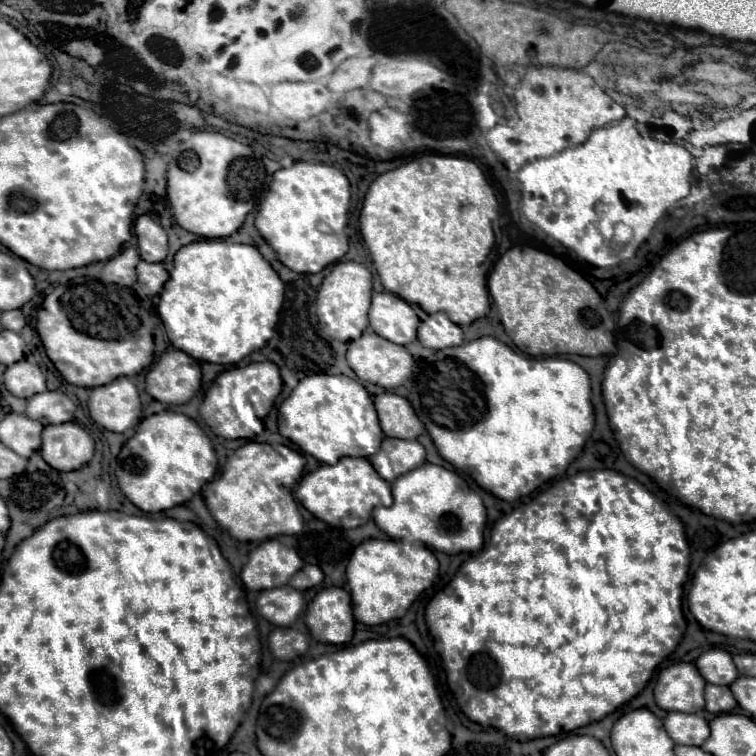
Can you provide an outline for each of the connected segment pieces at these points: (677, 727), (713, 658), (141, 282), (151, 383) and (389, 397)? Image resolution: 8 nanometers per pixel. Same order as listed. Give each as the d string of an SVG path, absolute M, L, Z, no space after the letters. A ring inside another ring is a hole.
M672 711L664 717L664 727L676 745L702 745L708 735L708 721L700 715Z
M710 649L702 653L696 663L700 675L714 685L730 685L738 677L738 669L734 667L734 661L730 653L722 649Z
M140 261L138 267L136 267L136 271L138 271L138 279L133 289L141 299L161 293L164 283L170 277L162 263Z
M184 351L162 353L146 375L146 391L160 403L188 403L200 389L200 363Z
M382 393L374 397L374 405L386 437L416 439L418 435L422 435L424 425L404 397L396 393Z

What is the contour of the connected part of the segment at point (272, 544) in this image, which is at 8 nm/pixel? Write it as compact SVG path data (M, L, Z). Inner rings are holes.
M268 539L250 553L240 579L252 591L282 587L302 565L304 563L294 549L282 545L278 539Z

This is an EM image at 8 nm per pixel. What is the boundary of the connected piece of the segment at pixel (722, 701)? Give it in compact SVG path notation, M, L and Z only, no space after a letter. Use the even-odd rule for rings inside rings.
M706 685L706 711L720 715L732 711L734 707L736 707L736 699L728 687Z

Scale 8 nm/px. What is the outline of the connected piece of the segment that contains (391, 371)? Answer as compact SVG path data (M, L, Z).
M366 331L360 339L350 341L348 351L346 351L346 359L348 359L348 365L358 375L360 381L368 381L368 383L380 385L384 389L400 387L410 377L412 365L414 365L414 359L406 351L406 347L390 343L390 341L382 339L380 335L376 335L374 331Z

